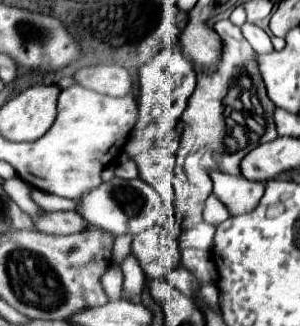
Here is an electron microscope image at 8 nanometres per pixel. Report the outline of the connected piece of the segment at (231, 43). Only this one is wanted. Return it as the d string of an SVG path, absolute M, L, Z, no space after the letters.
M220 20L214 30L224 38L224 60L212 76L198 76L198 86L190 96L188 108L182 116L186 122L182 144L176 160L176 214L184 218L196 218L202 214L202 200L212 192L212 180L208 172L220 168L220 172L240 174L240 160L256 146L274 140L276 126L272 120L274 104L264 92L264 82L252 64L254 50L244 40L238 26L230 20Z

